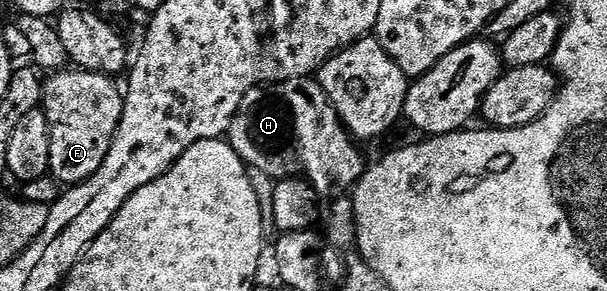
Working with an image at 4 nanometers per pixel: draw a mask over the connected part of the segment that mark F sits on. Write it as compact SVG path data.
M59 69L46 76L41 110L49 125L49 175L60 185L74 185L93 177L123 116L124 92L110 75Z

